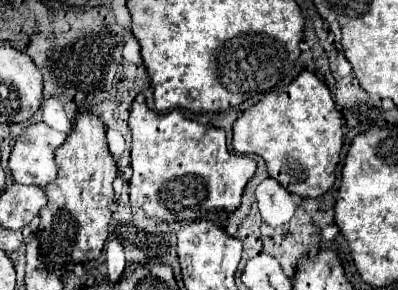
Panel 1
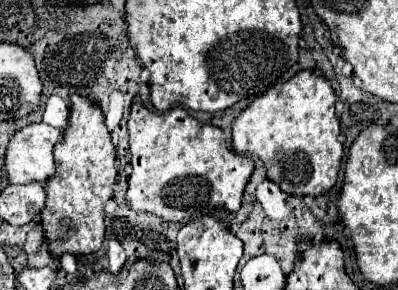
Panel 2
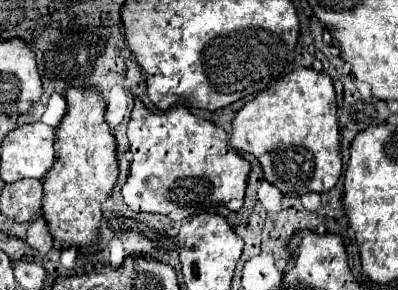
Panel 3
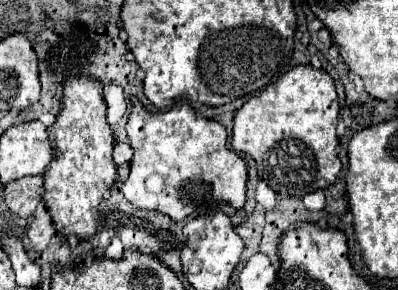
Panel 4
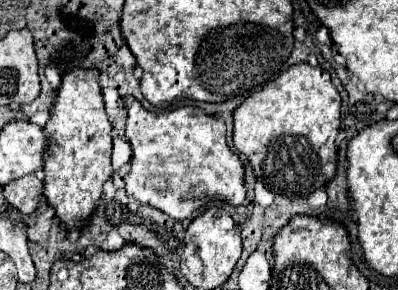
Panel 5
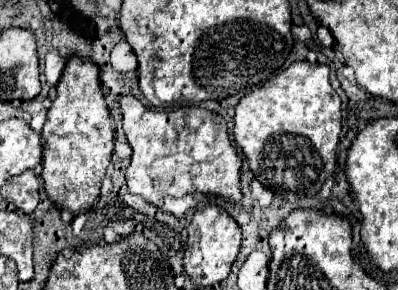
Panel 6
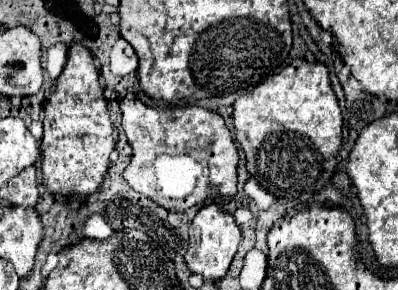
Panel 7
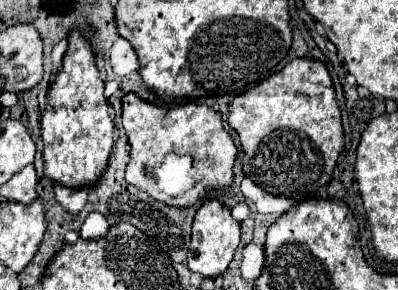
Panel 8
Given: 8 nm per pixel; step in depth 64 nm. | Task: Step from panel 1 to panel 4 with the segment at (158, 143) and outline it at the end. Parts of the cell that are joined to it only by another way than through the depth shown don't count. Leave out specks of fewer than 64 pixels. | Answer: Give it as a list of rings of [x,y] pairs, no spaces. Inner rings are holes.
[[[132,98],[126,134],[134,150],[130,176],[122,192],[134,208],[158,210],[174,222],[192,216],[206,200],[224,200],[234,208],[246,202],[246,162],[226,146],[226,128],[194,112],[190,104],[174,106],[168,112],[148,112],[138,98]]]

